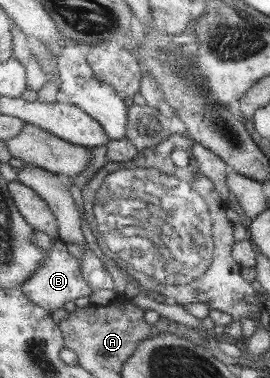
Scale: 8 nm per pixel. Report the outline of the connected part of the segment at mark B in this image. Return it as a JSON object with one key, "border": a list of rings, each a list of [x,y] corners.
{"border":[[[43,231],[34,232],[35,244],[42,247],[42,251],[46,252],[46,259],[43,259],[42,266],[38,271],[25,283],[22,284],[22,291],[30,297],[35,304],[46,308],[50,313],[63,308],[65,304],[93,294],[94,289],[85,280],[81,263],[75,258],[68,249],[66,243],[61,237],[54,237]]]}

